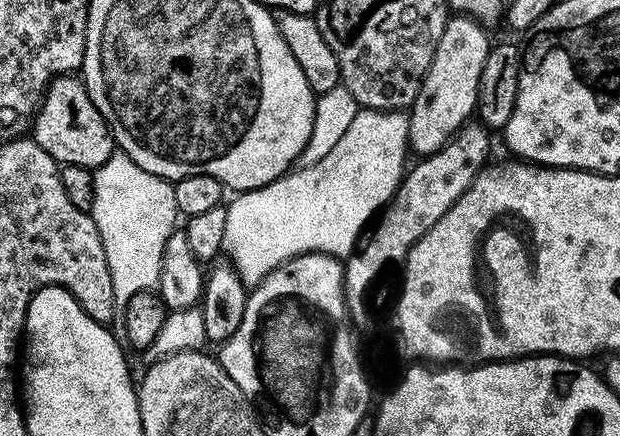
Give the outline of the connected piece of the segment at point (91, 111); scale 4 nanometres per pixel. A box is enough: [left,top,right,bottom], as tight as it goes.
[33,76,113,171]

